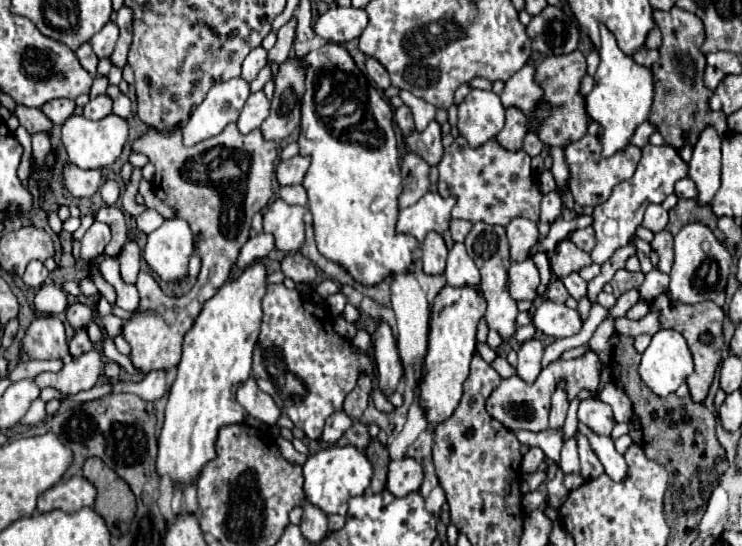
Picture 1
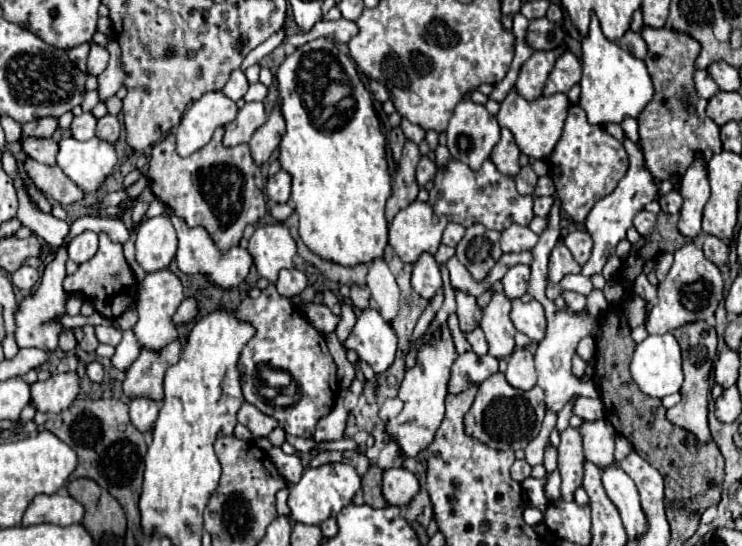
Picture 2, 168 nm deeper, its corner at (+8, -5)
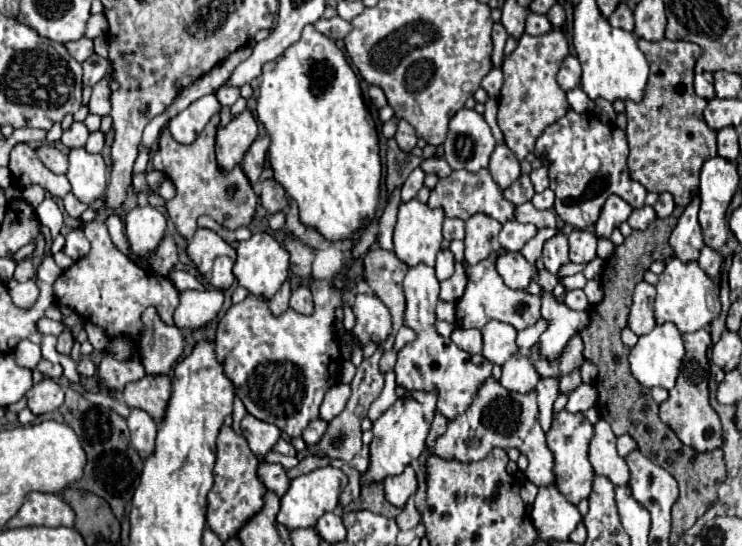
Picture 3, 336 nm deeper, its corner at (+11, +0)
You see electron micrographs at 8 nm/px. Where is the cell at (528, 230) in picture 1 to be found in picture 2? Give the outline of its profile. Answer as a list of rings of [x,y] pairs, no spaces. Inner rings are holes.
[[[511,225],[501,233],[503,253],[531,251],[537,245],[537,241],[539,241],[539,237],[529,227],[521,227],[521,225]]]

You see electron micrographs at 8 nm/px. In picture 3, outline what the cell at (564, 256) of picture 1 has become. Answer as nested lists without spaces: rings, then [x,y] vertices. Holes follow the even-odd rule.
[[[558,232],[554,238],[550,238],[544,244],[544,252],[542,252],[542,264],[550,274],[558,274],[558,270],[570,262],[568,258],[568,238]]]

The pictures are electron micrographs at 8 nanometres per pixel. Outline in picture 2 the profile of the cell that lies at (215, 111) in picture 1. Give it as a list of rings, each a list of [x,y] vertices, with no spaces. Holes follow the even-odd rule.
[[[209,91],[197,99],[183,115],[177,127],[177,153],[189,157],[211,141],[213,131],[219,125],[231,123],[237,115],[237,105],[227,99],[221,91]]]

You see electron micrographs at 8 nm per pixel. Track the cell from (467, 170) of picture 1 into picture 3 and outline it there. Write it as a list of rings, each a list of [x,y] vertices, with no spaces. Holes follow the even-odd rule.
[[[488,168],[478,170],[476,174],[472,174],[468,170],[454,170],[450,176],[438,180],[438,184],[432,188],[428,206],[430,208],[440,206],[448,218],[460,218],[460,220],[468,220],[472,214],[480,212],[480,214],[486,214],[486,216],[498,220],[500,224],[514,220],[514,210],[516,210],[516,206],[502,196],[502,190],[492,180]]]

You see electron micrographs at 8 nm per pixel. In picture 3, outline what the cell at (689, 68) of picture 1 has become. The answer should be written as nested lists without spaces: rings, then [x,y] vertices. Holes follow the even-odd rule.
[[[640,38],[640,50],[650,64],[650,78],[642,102],[626,102],[628,116],[628,168],[632,180],[640,182],[648,192],[670,192],[678,206],[690,202],[692,192],[698,190],[700,168],[708,158],[716,156],[716,130],[712,130],[702,116],[704,98],[694,94],[694,64],[702,50],[694,42],[668,40],[650,42]]]

